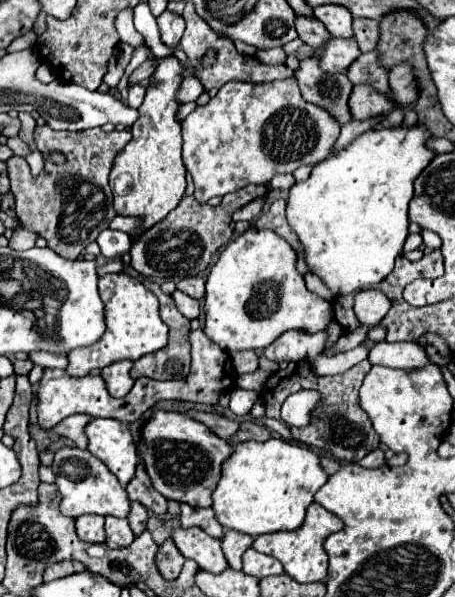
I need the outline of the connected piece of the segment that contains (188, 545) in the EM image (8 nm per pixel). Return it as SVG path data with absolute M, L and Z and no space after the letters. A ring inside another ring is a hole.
M198 527L192 529L174 529L172 539L180 553L186 559L192 559L198 563L202 571L208 573L222 573L228 567L228 561L222 553L222 545L218 539L210 537Z

